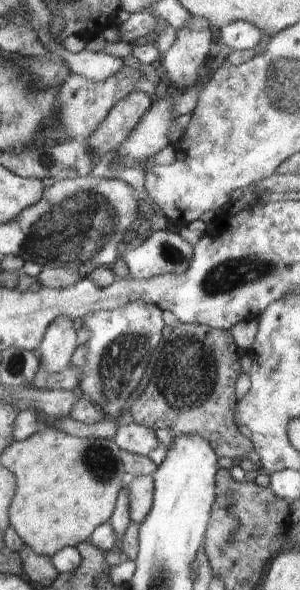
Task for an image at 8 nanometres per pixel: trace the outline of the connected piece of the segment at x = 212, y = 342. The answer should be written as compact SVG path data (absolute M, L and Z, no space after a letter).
M179 323L169 332L167 339L158 343L157 350L150 356L150 362L136 388L127 400L134 423L153 428L173 428L175 435L202 435L214 447L216 454L228 458L249 458L254 456L253 442L240 433L235 421L237 398L235 384L240 376L240 361L246 354L226 329L210 328L198 323Z

